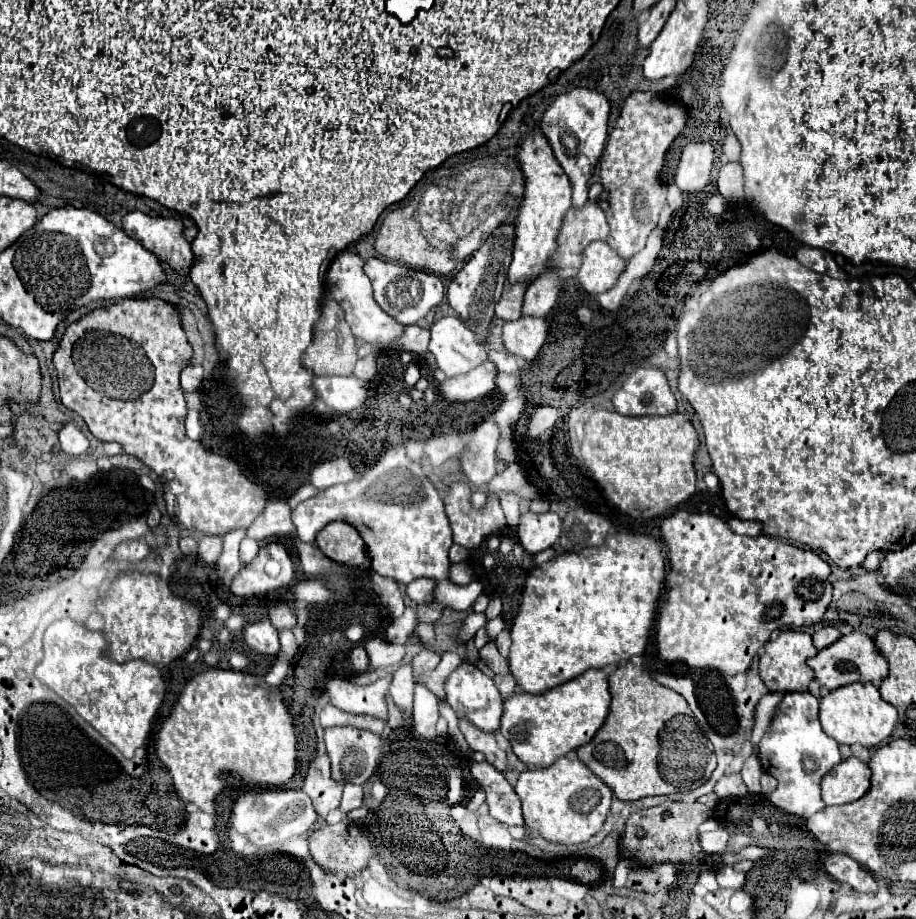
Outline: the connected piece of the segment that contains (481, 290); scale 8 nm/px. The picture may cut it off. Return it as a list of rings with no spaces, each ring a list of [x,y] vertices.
[[[502,224],[498,226],[488,240],[472,254],[472,258],[458,270],[458,274],[450,280],[446,288],[446,302],[452,310],[458,312],[458,318],[476,334],[478,342],[487,341],[488,326],[494,316],[494,304],[500,300],[502,288],[508,280],[508,266],[512,260],[512,248],[514,248],[514,226]]]

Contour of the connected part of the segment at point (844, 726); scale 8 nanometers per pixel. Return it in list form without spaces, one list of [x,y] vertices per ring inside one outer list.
[[[854,682],[850,686],[842,686],[838,690],[828,692],[820,700],[820,724],[822,730],[834,738],[838,744],[860,744],[864,748],[876,748],[880,742],[884,742],[898,720],[898,712],[882,700],[878,688],[870,682]]]

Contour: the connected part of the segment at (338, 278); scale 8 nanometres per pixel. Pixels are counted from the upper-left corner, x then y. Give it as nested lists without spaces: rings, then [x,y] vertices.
[[[340,252],[334,260],[331,261],[326,276],[326,284],[330,286],[330,292],[334,300],[340,302],[346,314],[346,322],[352,330],[352,334],[364,342],[388,346],[392,340],[396,340],[402,334],[402,324],[398,324],[394,318],[390,318],[374,300],[372,294],[372,284],[370,278],[364,274],[364,260],[354,254],[354,252]]]

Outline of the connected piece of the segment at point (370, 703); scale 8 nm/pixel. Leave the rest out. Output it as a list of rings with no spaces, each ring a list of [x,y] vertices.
[[[393,674],[376,680],[374,684],[368,686],[356,686],[348,680],[330,680],[328,682],[328,698],[334,706],[346,710],[346,712],[364,712],[380,718],[388,718],[388,708],[386,708],[386,692],[392,682]]]

